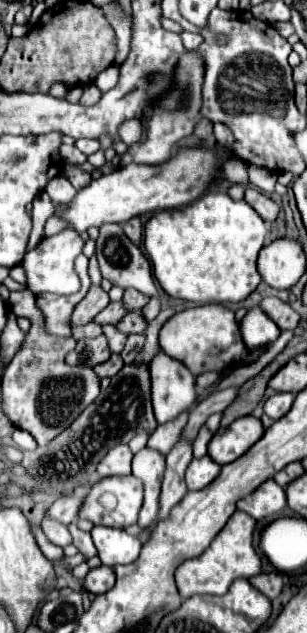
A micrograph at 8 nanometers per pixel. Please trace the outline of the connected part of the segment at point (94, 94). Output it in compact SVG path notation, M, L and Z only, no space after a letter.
M88 86L86 90L84 90L84 94L82 94L82 98L80 98L80 104L82 106L92 106L92 104L96 104L98 100L100 100L100 90L96 88L96 86Z

